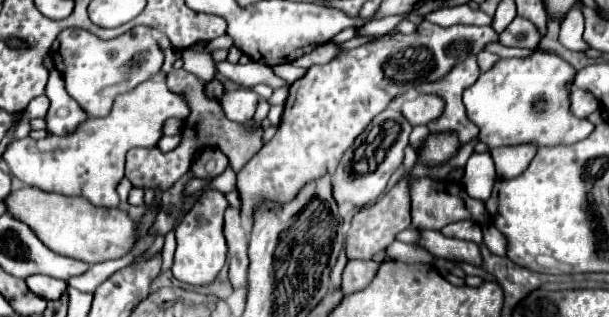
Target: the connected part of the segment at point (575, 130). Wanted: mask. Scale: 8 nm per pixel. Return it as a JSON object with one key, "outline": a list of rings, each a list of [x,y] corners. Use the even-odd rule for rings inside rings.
{"outline":[[[543,51],[527,59],[501,59],[495,63],[463,93],[467,117],[479,127],[479,141],[495,149],[525,143],[557,147],[585,139],[593,131],[593,123],[571,113],[571,81],[575,73],[575,67],[563,57]]]}

